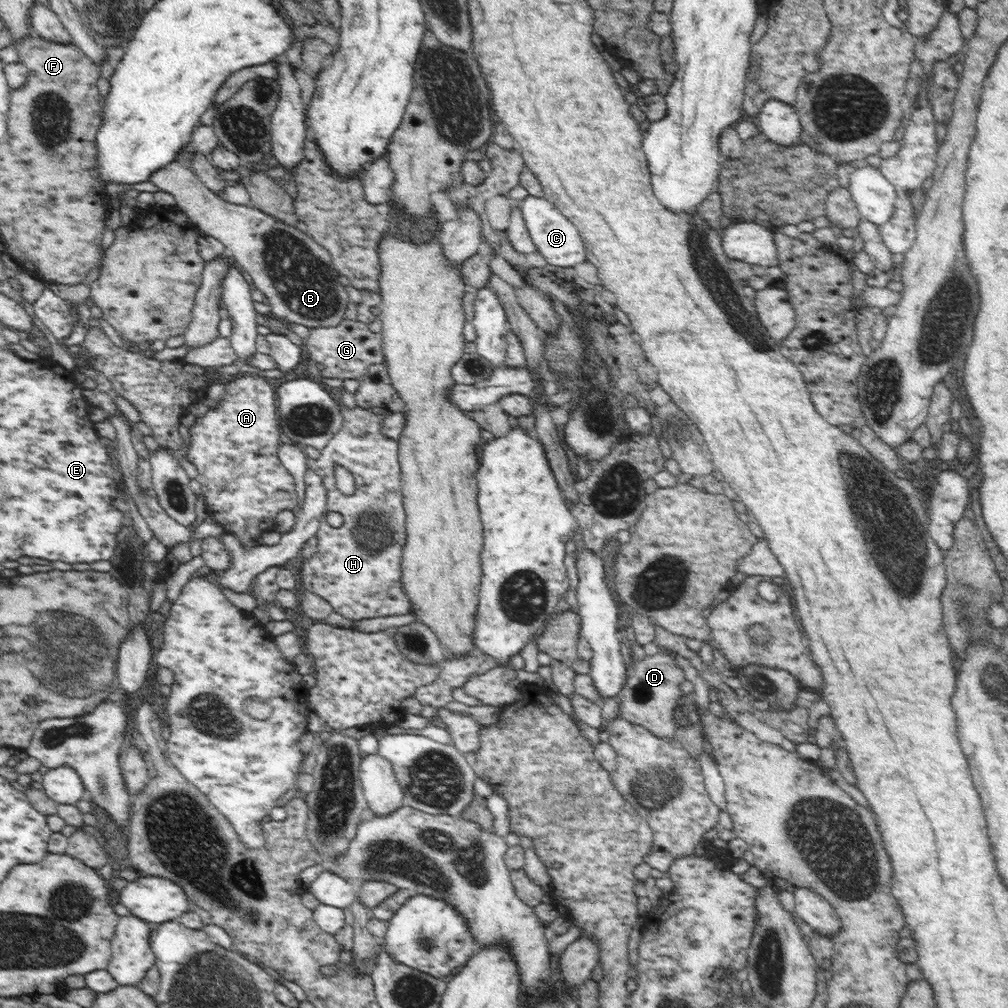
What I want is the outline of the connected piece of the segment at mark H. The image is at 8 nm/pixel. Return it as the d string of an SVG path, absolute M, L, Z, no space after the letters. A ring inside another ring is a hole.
M322 383L322 385L326 386L327 390L332 394L337 395L338 405L340 405L340 411L342 411L342 417L344 417L344 422L342 422L342 428L338 430L334 436L332 436L332 440L328 442L328 445L321 450L321 454L319 458L316 460L312 460L312 458L307 458L307 466L314 470L324 482L324 487L327 491L326 500L326 514L330 512L337 512L338 514L344 517L344 524L340 524L340 528L332 528L330 524L327 522L327 516L322 516L319 530L316 532L316 538L318 541L318 550L316 555L312 555L307 561L303 562L301 567L302 574L302 582L304 583L304 587L306 587L306 591L312 592L320 598L324 598L324 600L328 601L330 605L332 605L332 610L334 612L340 613L342 616L349 618L350 620L364 620L364 618L384 618L385 616L400 616L400 614L408 614L411 608L411 602L408 601L408 597L406 597L406 593L404 593L404 589L402 586L402 578L401 578L401 560L402 560L402 548L406 542L406 514L404 511L404 503L402 502L403 495L401 494L401 467L399 466L399 445L397 440L393 440L392 438L388 438L382 435L382 422L386 416L382 413L374 413L365 408L355 407L353 409L347 408L342 402L339 400L339 396L337 391L334 388L330 388L326 384ZM334 465L342 465L342 467L347 468L352 476L354 477L354 481L356 482L356 491L352 496L345 496L338 490L336 486L336 480L334 476Z

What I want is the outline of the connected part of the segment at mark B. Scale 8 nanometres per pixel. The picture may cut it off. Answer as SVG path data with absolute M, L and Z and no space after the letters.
M179 160L170 162L166 167L154 172L150 180L159 190L174 196L178 206L185 215L196 224L201 234L216 238L226 247L225 253L238 261L246 270L246 277L255 284L268 298L272 310L270 315L279 320L287 320L295 324L303 324L308 328L338 326L345 319L348 293L340 281L339 272L332 264L331 253L323 248L306 232L296 226L289 225L249 205L230 204L222 200L220 195L210 190L194 171Z

